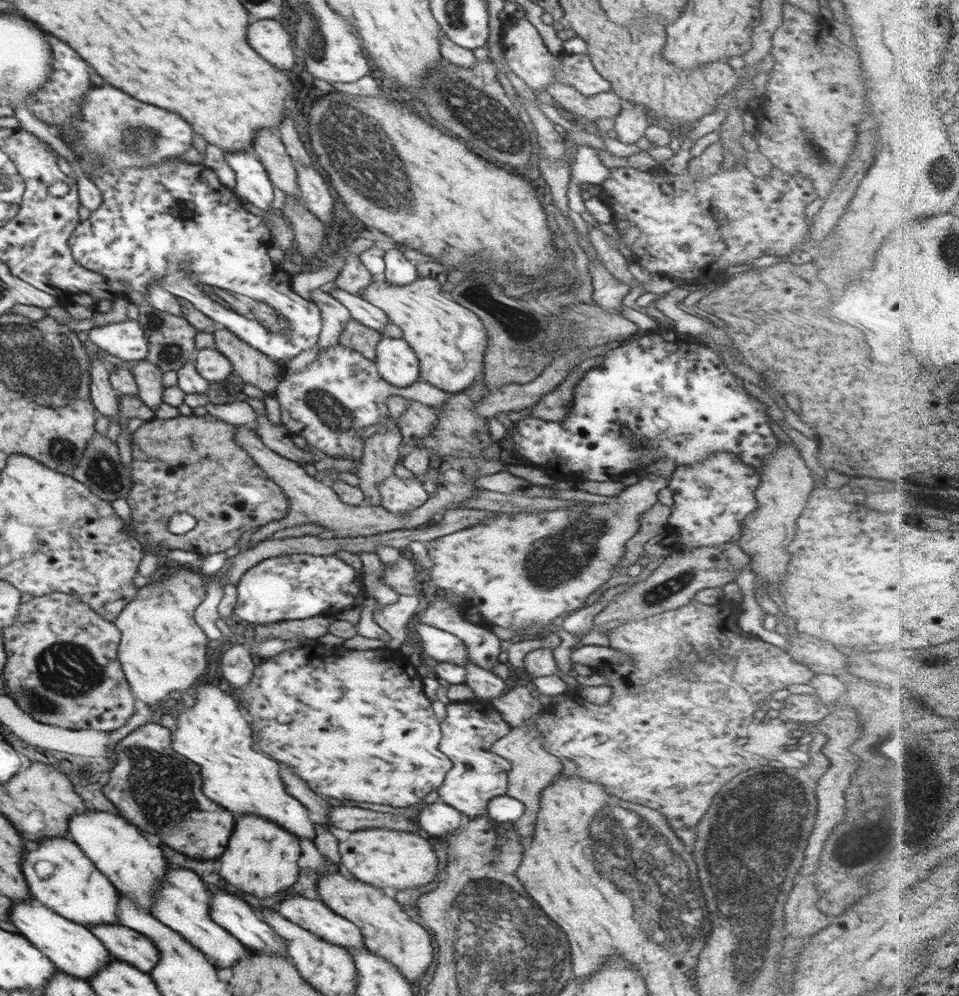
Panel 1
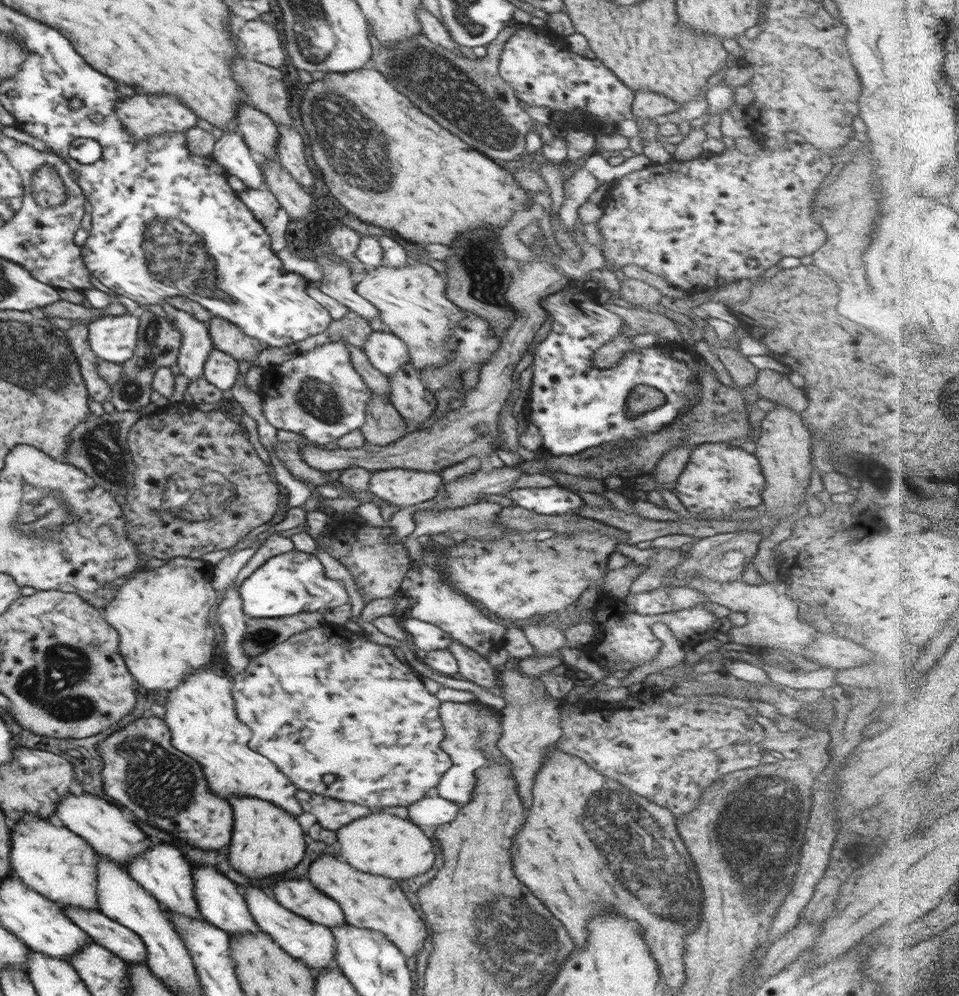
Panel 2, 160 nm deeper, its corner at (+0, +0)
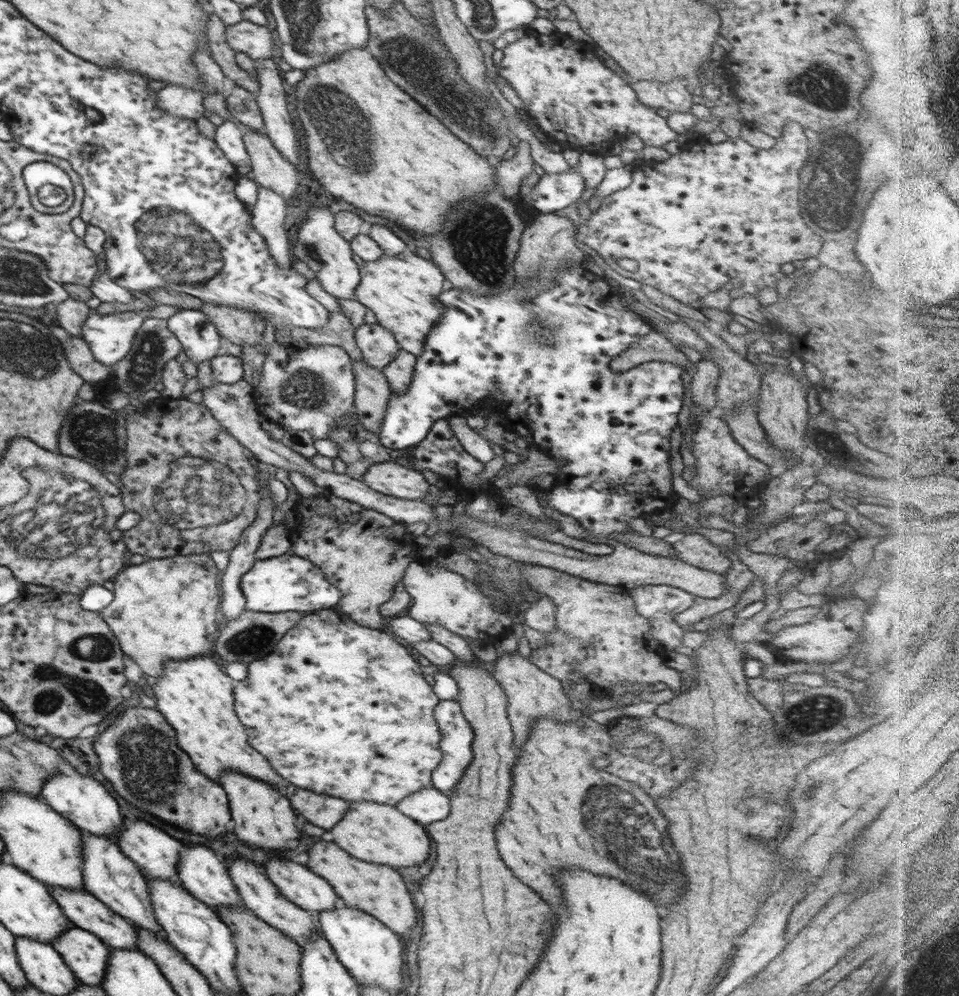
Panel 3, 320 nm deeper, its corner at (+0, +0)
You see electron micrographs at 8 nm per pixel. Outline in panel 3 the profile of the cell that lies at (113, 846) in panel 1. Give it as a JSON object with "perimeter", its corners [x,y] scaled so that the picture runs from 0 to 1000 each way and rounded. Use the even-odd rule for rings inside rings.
{"perimeter":[[[81,774],[73,779],[60,776],[58,779],[52,780],[49,786],[46,786],[42,801],[58,815],[76,825],[86,835],[113,840],[122,847],[122,837],[131,820],[125,816],[125,810],[121,807],[119,799],[115,799],[108,788],[98,780],[88,779]]]}

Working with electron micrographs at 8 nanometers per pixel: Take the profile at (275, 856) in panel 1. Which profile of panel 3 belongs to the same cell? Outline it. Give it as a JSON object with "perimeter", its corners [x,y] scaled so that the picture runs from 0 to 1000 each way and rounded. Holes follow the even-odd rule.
{"perimeter":[[[240,772],[235,773],[227,785],[233,789],[239,803],[242,829],[246,839],[261,849],[271,849],[275,853],[286,855],[296,855],[302,853],[298,848],[298,843],[313,842],[313,834],[309,832],[307,822],[309,813],[303,809],[303,805],[289,791],[283,787],[253,778]]]}

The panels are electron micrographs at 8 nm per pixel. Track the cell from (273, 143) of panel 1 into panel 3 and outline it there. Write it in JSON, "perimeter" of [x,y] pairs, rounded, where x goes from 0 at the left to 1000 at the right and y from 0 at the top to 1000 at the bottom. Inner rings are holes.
{"perimeter":[[[244,84],[242,92],[235,99],[236,112],[243,116],[248,124],[255,124],[265,131],[274,131],[274,116],[267,100],[268,95]]]}

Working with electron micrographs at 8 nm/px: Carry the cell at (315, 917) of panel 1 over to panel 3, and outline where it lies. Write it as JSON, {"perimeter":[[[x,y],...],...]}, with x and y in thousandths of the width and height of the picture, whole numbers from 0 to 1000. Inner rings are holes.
{"perimeter":[[[285,857],[274,873],[297,901],[319,915],[335,917],[355,908],[347,890],[332,877],[325,876],[320,868]]]}

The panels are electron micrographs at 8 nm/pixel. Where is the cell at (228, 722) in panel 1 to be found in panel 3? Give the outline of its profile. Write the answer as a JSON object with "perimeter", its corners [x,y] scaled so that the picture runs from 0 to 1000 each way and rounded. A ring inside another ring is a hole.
{"perimeter":[[[203,659],[194,663],[176,663],[170,667],[170,676],[166,679],[165,685],[154,691],[153,694],[160,700],[163,700],[164,708],[162,711],[169,716],[175,727],[184,733],[186,749],[200,761],[206,775],[211,775],[217,781],[227,785],[230,777],[240,772],[274,783],[296,797],[296,793],[302,787],[284,772],[282,765],[273,757],[259,749],[257,733],[254,733],[254,728],[249,724],[245,716],[244,697],[242,697],[244,683],[240,679],[236,679],[231,673],[227,673],[227,671],[229,669],[221,661],[215,661],[215,659]]]}

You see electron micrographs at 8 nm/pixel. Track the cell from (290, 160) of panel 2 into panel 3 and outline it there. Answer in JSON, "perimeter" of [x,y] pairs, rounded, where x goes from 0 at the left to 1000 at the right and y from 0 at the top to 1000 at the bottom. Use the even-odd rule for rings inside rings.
{"perimeter":[[[269,59],[265,61],[271,90],[267,100],[274,116],[274,131],[282,139],[282,143],[294,157],[306,166],[311,165],[311,151],[313,143],[309,131],[304,126],[303,114],[300,113],[298,103],[299,94],[294,85],[289,64],[284,59]]]}

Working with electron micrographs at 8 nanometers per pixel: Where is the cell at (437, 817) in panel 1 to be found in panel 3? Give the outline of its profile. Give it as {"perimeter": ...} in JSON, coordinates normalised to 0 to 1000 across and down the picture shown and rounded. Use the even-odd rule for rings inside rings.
{"perimeter":[[[441,791],[419,801],[412,810],[438,827],[448,827],[468,818],[469,802],[456,791]]]}

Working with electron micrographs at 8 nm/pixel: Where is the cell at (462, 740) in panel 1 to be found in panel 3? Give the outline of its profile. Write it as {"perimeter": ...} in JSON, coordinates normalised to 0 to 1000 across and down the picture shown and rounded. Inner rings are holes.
{"perimeter":[[[460,703],[453,710],[453,721],[460,735],[458,752],[461,754],[461,761],[460,766],[457,766],[457,771],[450,775],[449,784],[453,791],[464,797],[469,797],[469,794],[477,789],[478,784],[482,781],[492,763],[494,734],[482,717],[481,709],[477,703]]]}

